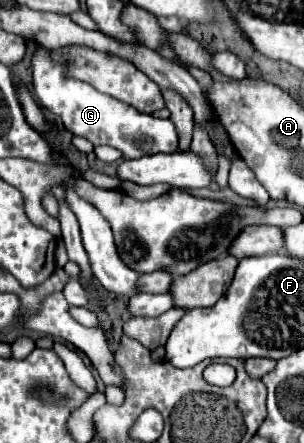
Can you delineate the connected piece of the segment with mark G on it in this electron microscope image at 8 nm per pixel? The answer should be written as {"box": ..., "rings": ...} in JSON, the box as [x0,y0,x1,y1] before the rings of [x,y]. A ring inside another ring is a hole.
{"box":[32,48,178,158],"rings":[[[42,48],[34,56],[32,66],[34,66],[36,100],[48,112],[58,114],[66,130],[72,132],[74,136],[82,136],[90,140],[94,146],[110,144],[122,150],[124,158],[142,158],[146,154],[176,152],[178,136],[170,120],[160,120],[160,118],[152,118],[150,114],[136,112],[136,108],[98,92],[94,86],[86,82],[80,82],[76,78],[66,78],[62,64],[54,62],[46,48]]]}

